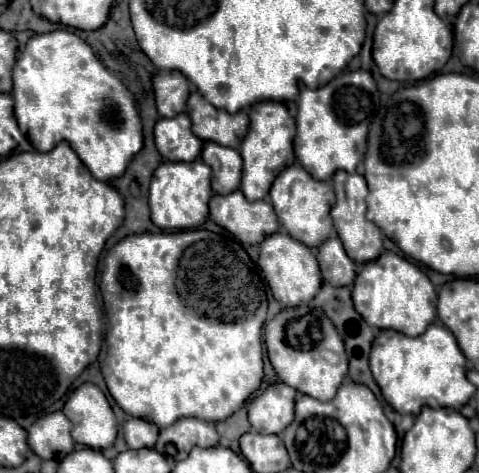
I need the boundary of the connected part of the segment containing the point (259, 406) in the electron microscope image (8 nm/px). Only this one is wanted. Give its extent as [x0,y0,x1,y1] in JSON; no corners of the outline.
[249,382,297,434]

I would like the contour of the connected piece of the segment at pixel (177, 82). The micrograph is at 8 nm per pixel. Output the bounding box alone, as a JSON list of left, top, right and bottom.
[151,72,189,116]

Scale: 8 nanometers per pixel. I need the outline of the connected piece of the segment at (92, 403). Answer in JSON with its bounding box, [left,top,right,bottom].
[63,384,117,450]

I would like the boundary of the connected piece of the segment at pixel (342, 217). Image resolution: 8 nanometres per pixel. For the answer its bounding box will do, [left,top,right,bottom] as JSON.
[331,172,383,264]

